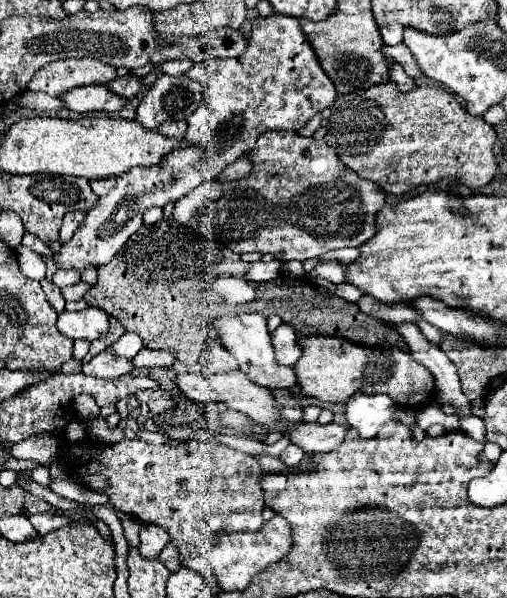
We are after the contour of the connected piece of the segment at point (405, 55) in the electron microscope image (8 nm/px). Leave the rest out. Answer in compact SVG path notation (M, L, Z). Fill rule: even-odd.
M403 43L401 45L393 45L393 47L391 45L383 45L383 53L393 57L395 63L399 63L409 77L419 77L421 75L421 71L417 69L417 63L413 61L413 55L409 53L407 45L403 45Z

